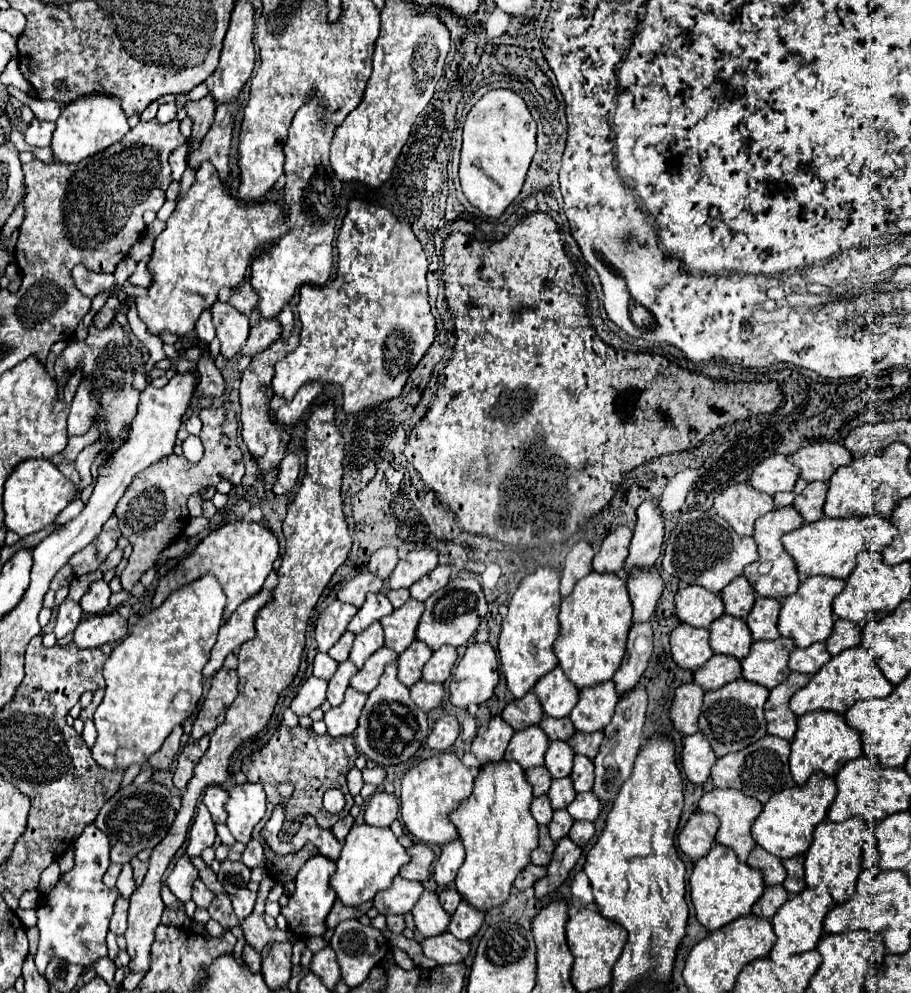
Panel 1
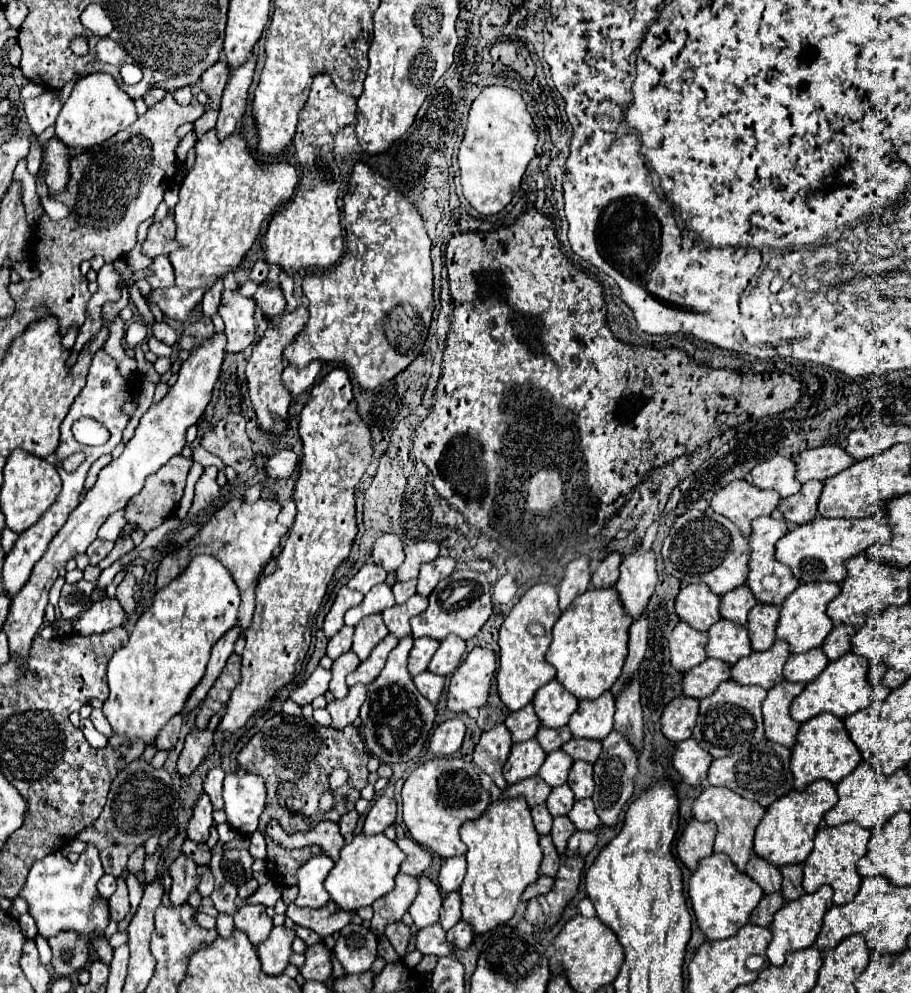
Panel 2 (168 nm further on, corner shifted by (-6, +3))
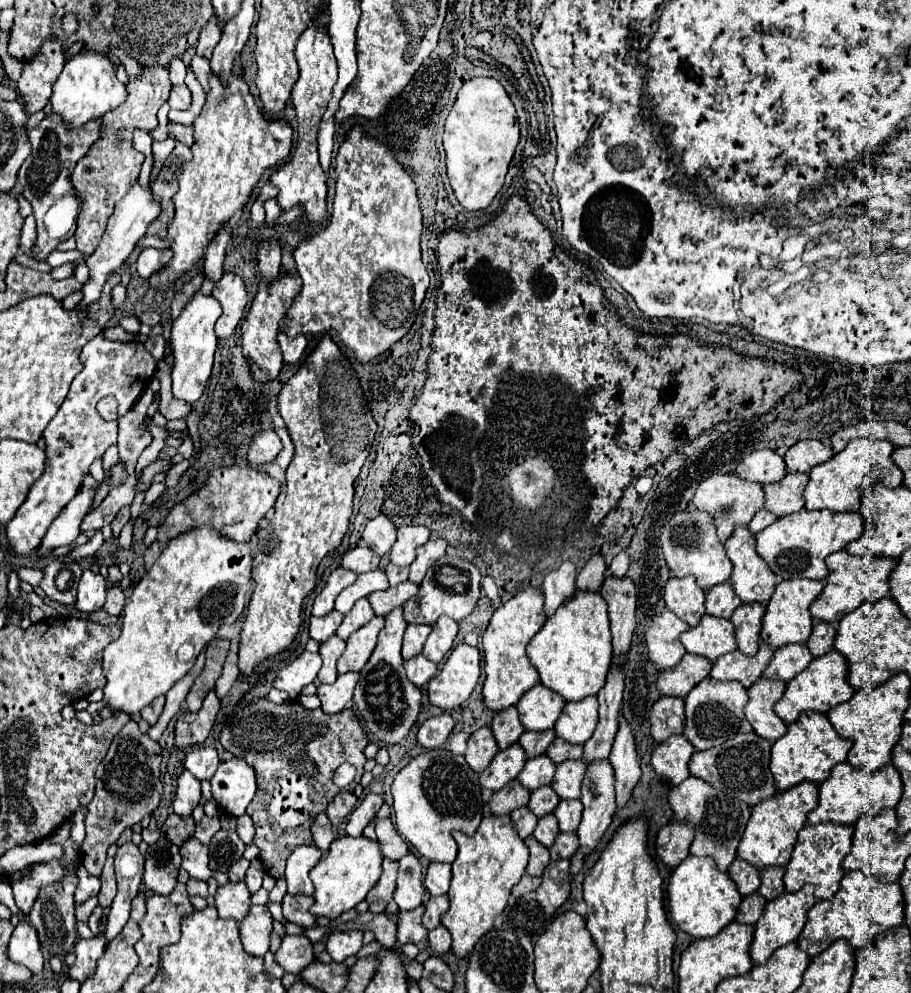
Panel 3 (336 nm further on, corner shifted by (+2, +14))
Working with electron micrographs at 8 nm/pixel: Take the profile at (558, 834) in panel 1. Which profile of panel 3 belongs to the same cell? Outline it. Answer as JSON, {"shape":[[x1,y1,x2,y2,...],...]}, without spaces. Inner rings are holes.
{"shape":[[547,814,547,816,539,818,533,836,535,836,545,848,551,848,551,846,553,846,557,834,559,834,559,826,557,826,557,818,555,818,553,814]]}

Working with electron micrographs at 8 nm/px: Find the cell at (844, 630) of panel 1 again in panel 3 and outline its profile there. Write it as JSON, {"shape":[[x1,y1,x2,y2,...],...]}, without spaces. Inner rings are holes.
{"shape":[[817,622,813,626,813,634,807,640,807,648,813,654,813,658,823,656,825,652,829,652,833,648,833,640,835,640,835,624,833,622]]}

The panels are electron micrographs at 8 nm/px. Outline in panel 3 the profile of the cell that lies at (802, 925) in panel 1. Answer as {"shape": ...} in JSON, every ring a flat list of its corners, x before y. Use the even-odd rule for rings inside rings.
{"shape":[[805,884,799,892,793,894,781,894,779,898,767,902,761,918,755,924,755,934,753,934,753,942,751,942,751,960,753,964,761,964,761,958,769,958,777,948,781,948,783,944,795,942,795,938,801,934,805,922,807,922,807,912,809,908,813,908,813,904,817,902,815,894,813,894,813,886]]}

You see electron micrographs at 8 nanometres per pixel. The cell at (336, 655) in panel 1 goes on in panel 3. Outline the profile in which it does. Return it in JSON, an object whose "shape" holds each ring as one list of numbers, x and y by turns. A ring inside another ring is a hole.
{"shape":[[333,610,333,612,329,612,327,616,321,616,321,618,311,616,311,620,309,620,309,636,313,640,317,640,317,642,325,642,329,636,335,634,341,620,343,620,343,614,337,612,337,610]]}

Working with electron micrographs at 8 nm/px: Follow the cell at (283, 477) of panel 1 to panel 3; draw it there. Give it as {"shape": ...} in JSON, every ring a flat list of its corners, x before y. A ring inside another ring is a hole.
{"shape":[[273,430,257,432,249,444,247,450,247,460,251,466,261,466,265,462,275,460,275,456,281,452,281,440]]}

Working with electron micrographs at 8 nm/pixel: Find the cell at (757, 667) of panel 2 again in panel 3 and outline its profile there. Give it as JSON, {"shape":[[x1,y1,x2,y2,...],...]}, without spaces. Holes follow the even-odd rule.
{"shape":[[765,642,759,644,759,652,755,656,739,654,739,650,729,652,715,660,709,676,715,680,721,680,721,682,735,680,735,682,743,684,745,688,749,688,753,682,757,682,761,678,771,656,773,656,773,650,769,646,765,646]]}

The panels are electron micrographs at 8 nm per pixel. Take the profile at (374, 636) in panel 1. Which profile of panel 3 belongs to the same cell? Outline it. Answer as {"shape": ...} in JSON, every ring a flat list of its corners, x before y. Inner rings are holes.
{"shape":[[361,598,355,602,355,606,351,608,349,614,345,614,345,620,341,622,341,626,337,628,337,636,341,636,343,640,349,638,351,632,359,630,361,626,365,626,371,618,373,618,373,610,371,610,371,604,367,598]]}

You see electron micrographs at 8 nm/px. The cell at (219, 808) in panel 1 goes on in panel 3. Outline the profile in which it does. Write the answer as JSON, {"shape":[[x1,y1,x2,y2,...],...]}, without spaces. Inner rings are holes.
{"shape":[[195,746,189,750,187,758,185,758,185,768,195,774,199,780,205,778,213,778,215,770,219,764,219,756,215,748,207,748,207,746]]}

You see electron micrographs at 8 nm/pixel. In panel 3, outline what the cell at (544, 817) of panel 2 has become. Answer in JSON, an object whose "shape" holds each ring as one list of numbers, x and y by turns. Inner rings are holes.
{"shape":[[519,808,519,810,513,810,511,814,513,818,513,826,517,830,517,836,519,838,529,838,537,826,537,818,533,814,529,814,529,808]]}

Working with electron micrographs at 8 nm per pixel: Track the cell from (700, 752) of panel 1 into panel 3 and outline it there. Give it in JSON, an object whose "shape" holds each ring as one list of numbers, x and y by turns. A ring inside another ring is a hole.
{"shape":[[671,736,653,750,651,766,663,780,667,780,671,786,677,786,689,776,687,762,691,760,693,752,695,748,685,742,683,736]]}

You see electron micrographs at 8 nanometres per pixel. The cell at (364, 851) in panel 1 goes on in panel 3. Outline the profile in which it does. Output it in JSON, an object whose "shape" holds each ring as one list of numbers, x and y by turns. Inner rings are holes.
{"shape":[[343,836,339,840,333,840,329,854,325,854,309,874,315,886,315,894,313,894,315,904,311,906,311,914,335,920,343,912,355,908,367,896,367,892,377,884,381,876,381,860,383,856,379,844,367,840,365,836,361,838]]}

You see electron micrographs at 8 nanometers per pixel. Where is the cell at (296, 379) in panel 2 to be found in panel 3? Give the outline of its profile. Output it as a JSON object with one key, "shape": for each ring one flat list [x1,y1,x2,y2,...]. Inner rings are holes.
{"shape":[[279,332,279,346,283,352,283,360,287,364,297,364,303,358,307,340,303,334,299,334,297,338,289,338,285,332]]}

